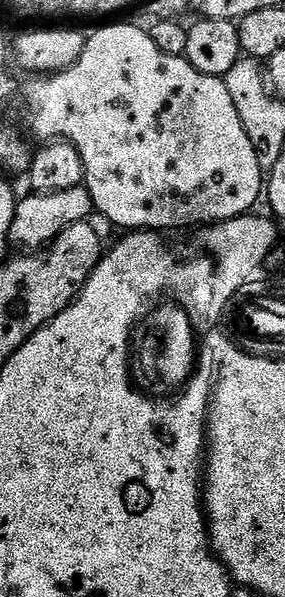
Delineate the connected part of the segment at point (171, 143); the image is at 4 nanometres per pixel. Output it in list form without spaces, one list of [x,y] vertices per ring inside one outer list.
[[[105,25],[92,34],[88,34],[85,43],[85,56],[78,59],[71,67],[52,75],[41,75],[29,85],[29,129],[38,137],[38,142],[52,143],[58,139],[69,141],[79,151],[85,168],[84,188],[88,189],[93,200],[94,210],[102,213],[121,231],[174,231],[191,230],[199,224],[215,224],[218,221],[230,221],[254,212],[257,200],[263,197],[263,170],[259,163],[259,155],[255,155],[255,147],[247,135],[247,127],[243,127],[243,119],[239,119],[239,111],[235,111],[235,99],[231,99],[231,91],[227,91],[224,80],[220,77],[203,75],[203,71],[195,71],[191,63],[184,57],[163,55],[159,47],[155,47],[151,35],[137,25]]]

